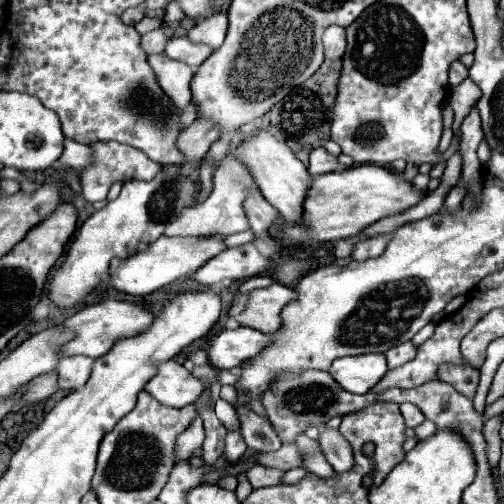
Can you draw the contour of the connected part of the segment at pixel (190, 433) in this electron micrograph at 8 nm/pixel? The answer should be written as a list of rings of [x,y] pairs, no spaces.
[[[198,414],[190,426],[177,437],[175,461],[190,458],[195,449],[202,447],[204,439],[203,420]]]

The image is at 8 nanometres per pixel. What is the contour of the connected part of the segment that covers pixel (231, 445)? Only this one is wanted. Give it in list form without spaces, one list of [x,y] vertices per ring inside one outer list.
[[[228,432],[226,436],[226,450],[224,450],[224,456],[230,460],[230,462],[236,462],[244,456],[244,452],[248,450],[244,438],[240,432]]]

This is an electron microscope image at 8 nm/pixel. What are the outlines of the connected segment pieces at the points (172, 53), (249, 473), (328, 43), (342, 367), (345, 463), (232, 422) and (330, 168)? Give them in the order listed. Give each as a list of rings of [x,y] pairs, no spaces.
[[[170,38],[164,54],[172,60],[188,64],[192,70],[198,70],[198,66],[212,54],[212,50],[204,44],[192,44],[188,38]]]
[[[252,466],[250,470],[246,470],[246,478],[254,488],[264,488],[264,486],[276,486],[280,484],[282,478],[282,470],[278,468],[264,468],[264,466]]]
[[[330,26],[330,28],[326,28],[322,42],[324,42],[326,58],[330,58],[330,60],[342,58],[344,50],[346,50],[346,30],[342,26]]]
[[[384,354],[344,356],[342,360],[334,360],[330,376],[334,376],[334,380],[352,394],[366,394],[386,374],[386,370]]]
[[[326,428],[318,438],[326,460],[336,472],[346,472],[354,466],[354,456],[348,440],[334,428]]]
[[[219,398],[214,407],[216,416],[229,431],[239,431],[240,422],[236,415],[236,410],[231,404]]]
[[[320,146],[320,148],[316,148],[310,154],[310,166],[308,166],[308,170],[310,170],[312,176],[320,176],[320,174],[326,174],[326,172],[334,172],[334,170],[338,170],[338,160],[336,160],[336,156],[328,154]]]

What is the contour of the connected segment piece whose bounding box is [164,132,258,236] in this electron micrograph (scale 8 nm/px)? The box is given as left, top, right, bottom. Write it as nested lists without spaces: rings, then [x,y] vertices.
[[[238,132],[236,136],[232,136],[230,148],[214,172],[212,194],[208,196],[206,202],[186,208],[186,212],[182,212],[182,216],[178,216],[178,220],[172,220],[170,224],[166,224],[166,232],[164,232],[166,236],[218,236],[218,234],[230,236],[234,232],[242,232],[242,230],[250,228],[248,216],[244,210],[244,202],[246,202],[246,196],[250,196],[250,188],[258,188],[258,184],[250,176],[250,170],[234,156],[234,148],[238,148],[238,144],[242,144],[242,140],[246,140],[246,136],[250,136],[250,134]]]

